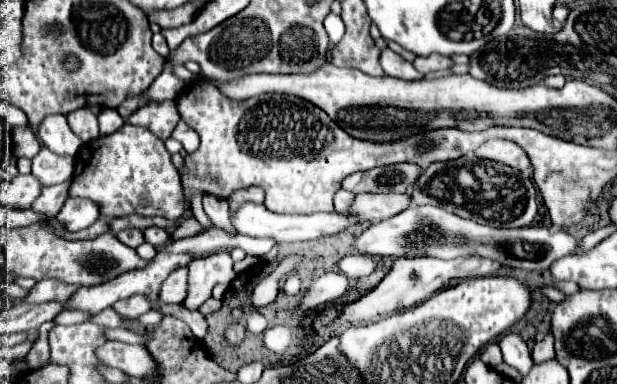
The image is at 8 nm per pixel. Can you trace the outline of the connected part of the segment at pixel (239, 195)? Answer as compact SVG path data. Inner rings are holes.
M250 186L250 188L242 188L242 190L236 190L230 198L230 210L236 210L236 206L244 204L244 202L256 202L256 204L262 204L264 202L264 190L260 186Z

